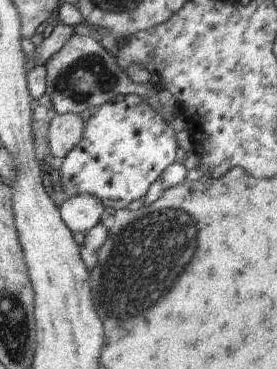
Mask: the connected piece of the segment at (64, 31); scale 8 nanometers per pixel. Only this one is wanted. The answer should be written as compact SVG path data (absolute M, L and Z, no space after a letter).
M57 20L52 27L48 28L43 42L35 47L35 57L29 59L25 55L25 69L31 71L35 66L44 66L69 41L74 34L74 27Z

